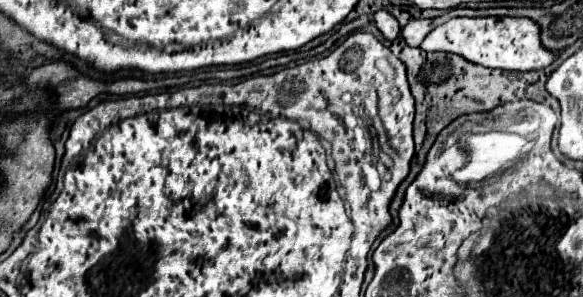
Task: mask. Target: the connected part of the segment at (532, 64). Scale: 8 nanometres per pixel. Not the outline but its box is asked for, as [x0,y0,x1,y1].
[420,18,558,70]

